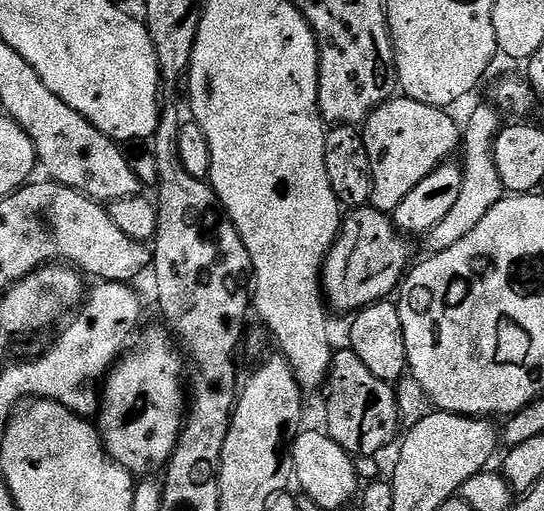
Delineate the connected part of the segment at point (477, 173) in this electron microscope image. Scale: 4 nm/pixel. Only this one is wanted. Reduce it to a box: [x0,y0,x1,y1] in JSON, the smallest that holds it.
[424,104,504,254]

